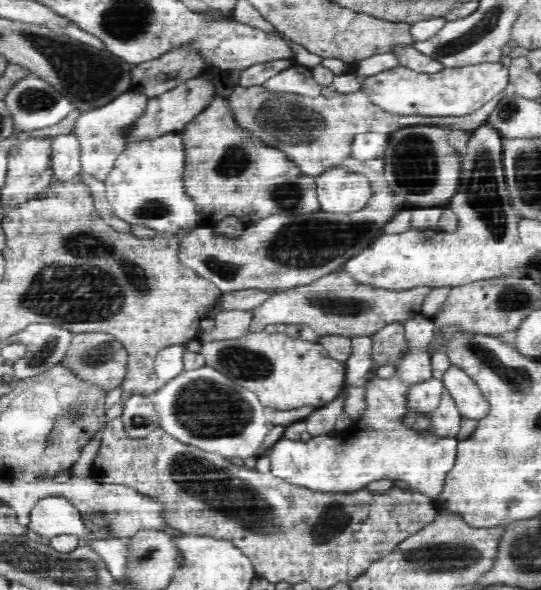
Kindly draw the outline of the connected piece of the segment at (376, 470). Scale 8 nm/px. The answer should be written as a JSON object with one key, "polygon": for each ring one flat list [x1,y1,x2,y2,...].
{"polygon":[[422,314,407,320,404,323,406,339,410,339,416,346,412,352,408,353,397,365,397,379,384,381,377,377,376,380,369,381,367,386,367,402,369,405,366,418,352,423,343,431,338,431,333,435,318,434,313,435,308,441,290,440,281,438,272,446,270,450,270,460,272,462,271,471,280,478,288,480,294,485,316,491,327,492,351,492,364,489,366,484,378,478,387,478,390,481,400,479,408,483,410,490,422,494,431,502,439,501,444,496,444,487,447,485,448,473,454,468,457,459,459,439,457,437,440,438,430,434,428,431,416,431,400,423,400,418,405,415,404,386,410,382,424,382,432,378,432,359,421,347,428,342,432,336,432,321,426,319]]}

